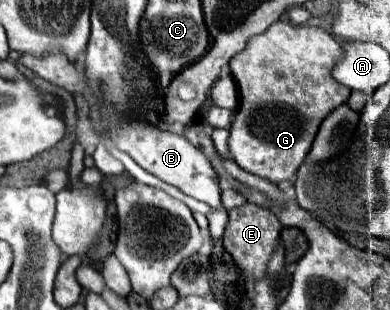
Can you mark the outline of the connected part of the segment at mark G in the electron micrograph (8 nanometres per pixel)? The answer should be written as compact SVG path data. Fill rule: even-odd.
M281 20L251 38L247 48L231 58L231 74L239 86L240 102L227 148L243 170L275 184L295 176L319 124L333 108L345 104L351 94L331 76L335 60L339 60L339 42L333 34L317 26L297 26Z

